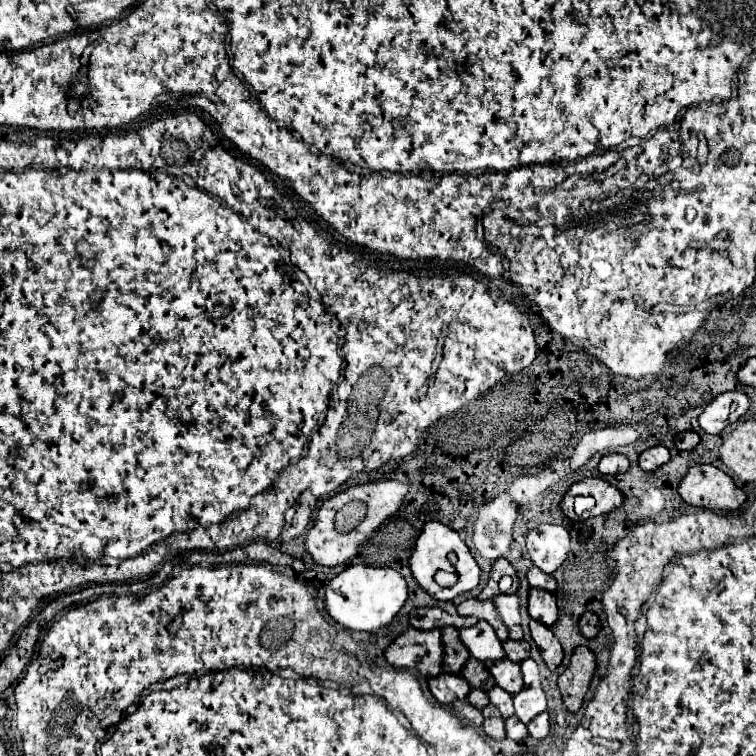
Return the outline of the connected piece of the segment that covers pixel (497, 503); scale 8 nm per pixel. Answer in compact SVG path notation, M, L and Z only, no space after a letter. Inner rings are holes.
M505 490L481 506L473 522L473 544L483 558L497 560L509 550L513 522L521 510L517 504L515 496Z

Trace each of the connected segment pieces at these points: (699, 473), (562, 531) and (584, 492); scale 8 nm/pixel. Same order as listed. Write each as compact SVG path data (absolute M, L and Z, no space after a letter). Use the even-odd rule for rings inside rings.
M709 464L691 466L677 492L687 504L715 512L735 512L745 502L745 492L723 470Z
M541 524L527 534L527 550L537 568L551 574L555 572L569 552L569 532L563 526Z
M585 478L585 480L575 482L575 484L567 490L567 494L565 494L565 498L561 500L559 508L561 508L561 512L563 512L569 520L581 522L581 520L585 520L585 518L593 518L593 516L607 514L607 512L615 510L617 506L621 506L621 502L623 502L621 492L619 492L617 488L613 488L607 480L603 480L603 478ZM579 494L581 494L581 496L593 496L593 498L595 498L595 506L593 506L587 514L583 514L583 516L577 516L577 514L573 512L573 498L579 496Z

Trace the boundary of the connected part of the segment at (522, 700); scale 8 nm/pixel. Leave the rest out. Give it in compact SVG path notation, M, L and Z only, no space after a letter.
M527 686L513 696L513 704L515 704L515 716L523 724L527 724L547 708L547 698L543 690L535 690L535 686Z

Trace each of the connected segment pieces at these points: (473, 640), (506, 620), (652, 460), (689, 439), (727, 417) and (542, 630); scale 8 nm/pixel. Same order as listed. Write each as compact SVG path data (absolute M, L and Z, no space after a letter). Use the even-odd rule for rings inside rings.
M479 620L471 628L461 628L459 636L473 658L487 662L487 660L501 660L505 658L501 640L495 636L495 630L485 620Z
M499 594L493 598L493 604L495 604L503 624L509 630L509 638L521 640L523 630L521 630L521 616L519 616L519 598L515 594Z
M653 446L649 450L645 450L643 454L639 454L639 468L645 472L653 472L655 468L663 466L665 462L669 462L669 450L665 446Z
M681 432L675 436L675 446L679 450L693 450L699 444L699 434L695 432Z
M725 392L719 394L717 398L713 398L707 408L699 414L699 426L707 432L707 434L719 434L723 432L727 426L735 424L749 408L749 398L743 392ZM731 404L737 404L735 412L731 414Z
M531 620L529 628L531 628L531 638L535 640L535 644L541 652L543 662L547 664L549 670L555 670L563 660L563 648L561 648L559 640L553 636L553 632L545 624L541 624L537 620Z

